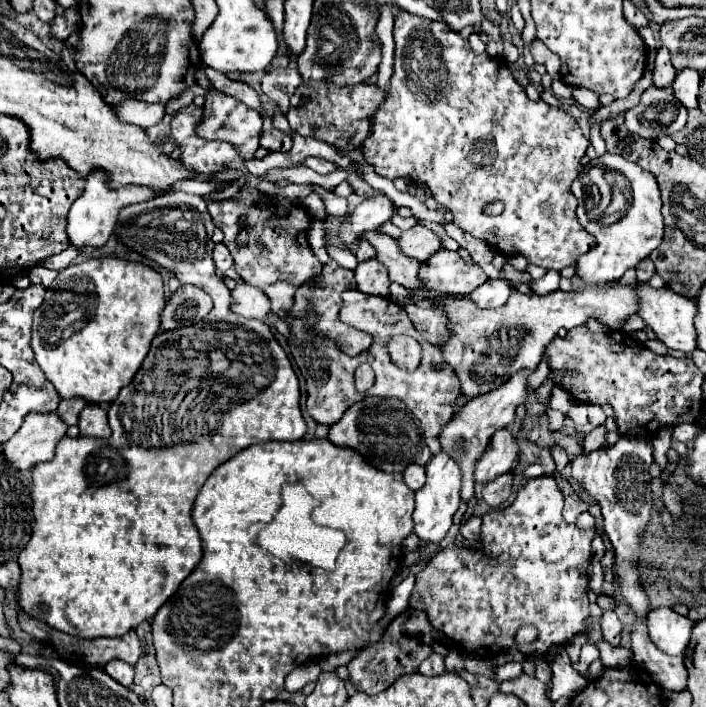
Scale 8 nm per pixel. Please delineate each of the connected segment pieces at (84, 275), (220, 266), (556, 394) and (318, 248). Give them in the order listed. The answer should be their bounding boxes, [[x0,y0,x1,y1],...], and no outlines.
[[32,255,166,403],[214,243,232,273],[550,386,576,414],[308,219,330,263]]

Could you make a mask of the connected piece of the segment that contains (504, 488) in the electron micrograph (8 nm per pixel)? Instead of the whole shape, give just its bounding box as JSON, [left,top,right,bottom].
[482,473,514,507]

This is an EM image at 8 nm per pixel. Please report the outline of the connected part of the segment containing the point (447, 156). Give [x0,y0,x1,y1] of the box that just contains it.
[360,11,594,271]

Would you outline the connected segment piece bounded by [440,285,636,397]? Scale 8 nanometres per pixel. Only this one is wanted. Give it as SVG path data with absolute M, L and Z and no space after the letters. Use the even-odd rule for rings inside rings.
M614 285L608 289L586 287L586 289L576 289L570 293L558 289L544 297L512 293L510 299L498 309L480 309L468 299L442 303L440 309L444 309L448 313L448 317L450 317L448 327L452 329L450 341L446 345L442 345L444 361L458 371L460 381L462 381L462 393L468 397L478 397L482 393L496 389L512 373L516 373L520 369L534 371L542 359L546 345L554 339L554 335L562 327L574 329L578 325L584 325L590 317L594 317L594 319L610 325L612 329L618 329L626 317L636 313L636 293L634 293L634 285L630 285L630 287ZM492 345L504 345L506 373L500 373L500 377L488 379L486 373L476 373L474 367L480 365L480 361L484 359L484 355L488 355Z

